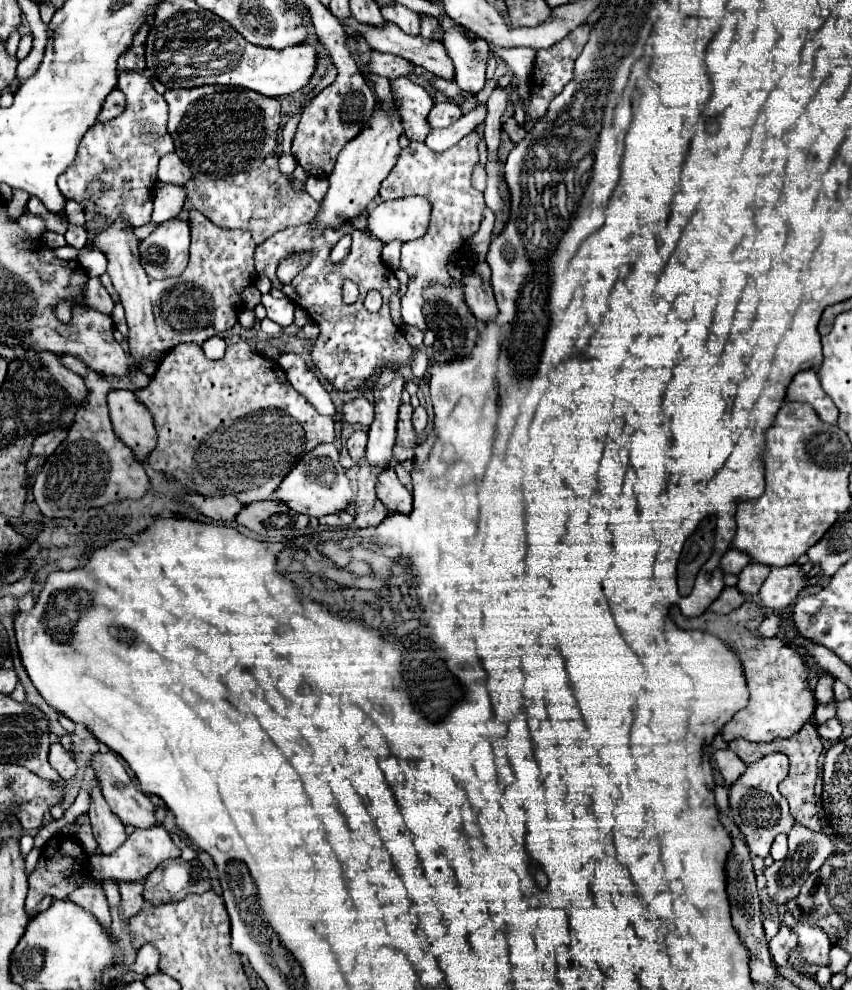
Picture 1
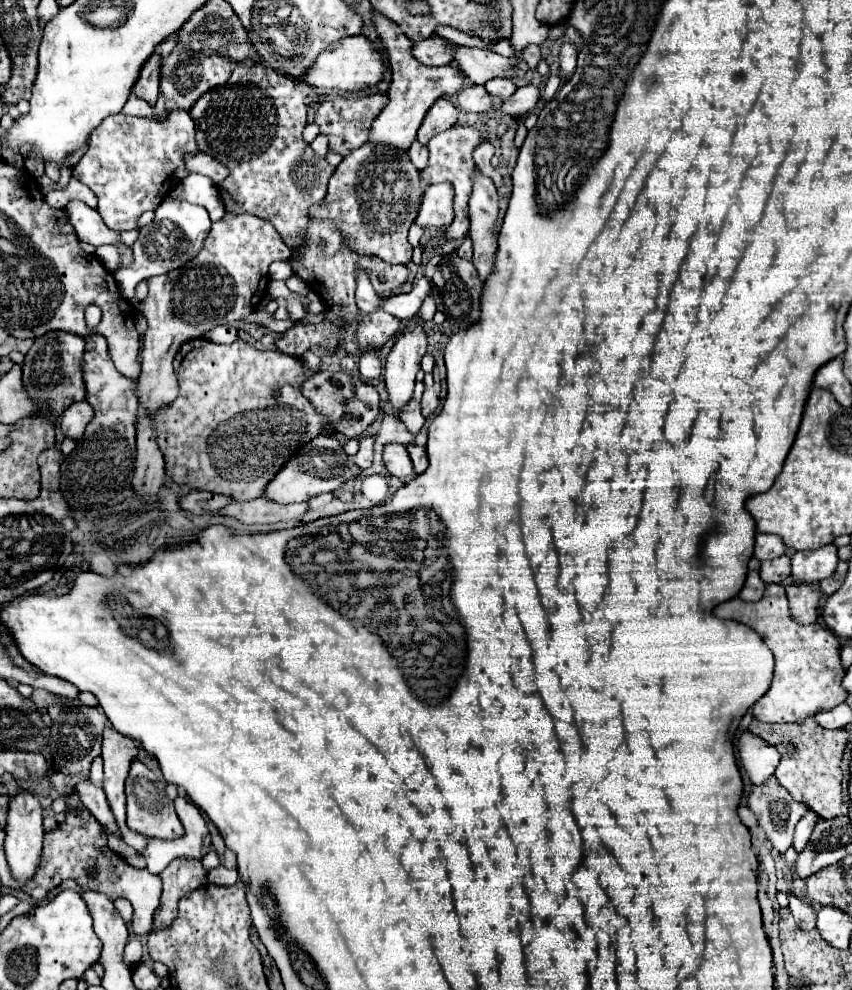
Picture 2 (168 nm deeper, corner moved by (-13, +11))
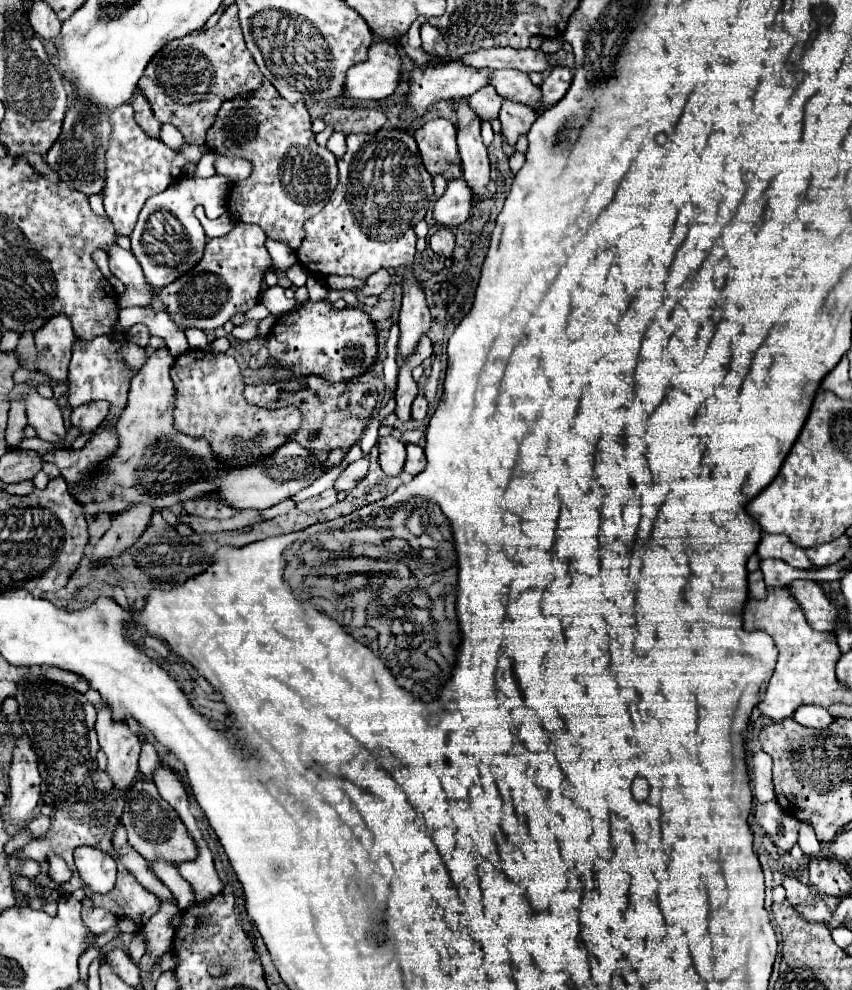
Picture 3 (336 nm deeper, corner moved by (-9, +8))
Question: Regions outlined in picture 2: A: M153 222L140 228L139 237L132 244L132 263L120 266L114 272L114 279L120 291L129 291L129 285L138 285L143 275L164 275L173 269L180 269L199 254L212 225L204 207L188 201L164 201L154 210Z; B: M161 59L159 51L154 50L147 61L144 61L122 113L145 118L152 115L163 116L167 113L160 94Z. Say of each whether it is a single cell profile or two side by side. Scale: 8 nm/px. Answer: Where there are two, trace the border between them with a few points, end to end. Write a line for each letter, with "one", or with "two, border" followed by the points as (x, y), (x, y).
A: one
B: two, border (132, 91), (136, 96), (141, 97), (152, 105), (160, 97)

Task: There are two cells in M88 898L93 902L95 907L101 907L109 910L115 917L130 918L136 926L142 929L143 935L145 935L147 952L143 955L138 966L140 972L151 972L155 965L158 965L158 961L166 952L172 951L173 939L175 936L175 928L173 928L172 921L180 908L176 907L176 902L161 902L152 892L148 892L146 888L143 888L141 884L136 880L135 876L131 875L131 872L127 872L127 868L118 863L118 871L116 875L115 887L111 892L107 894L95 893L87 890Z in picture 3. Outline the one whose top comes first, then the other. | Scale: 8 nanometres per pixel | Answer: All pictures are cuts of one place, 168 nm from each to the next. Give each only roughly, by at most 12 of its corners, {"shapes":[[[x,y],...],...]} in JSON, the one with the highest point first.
{"shapes":[[[120,863],[115,887],[87,890],[93,906],[139,928],[162,903]],[[165,901],[141,927],[147,952],[138,966],[151,972],[172,951],[172,921],[180,908]]]}

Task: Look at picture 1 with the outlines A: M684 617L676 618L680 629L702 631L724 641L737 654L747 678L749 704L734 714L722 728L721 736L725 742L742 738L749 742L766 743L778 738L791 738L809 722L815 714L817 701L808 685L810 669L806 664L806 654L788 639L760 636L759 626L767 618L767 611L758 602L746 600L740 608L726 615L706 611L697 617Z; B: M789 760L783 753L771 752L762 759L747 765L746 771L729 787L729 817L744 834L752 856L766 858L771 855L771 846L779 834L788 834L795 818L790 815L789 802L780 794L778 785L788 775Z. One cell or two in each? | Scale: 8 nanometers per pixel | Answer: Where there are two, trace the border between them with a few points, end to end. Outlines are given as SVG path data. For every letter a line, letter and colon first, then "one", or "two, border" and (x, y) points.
A: one
B: one

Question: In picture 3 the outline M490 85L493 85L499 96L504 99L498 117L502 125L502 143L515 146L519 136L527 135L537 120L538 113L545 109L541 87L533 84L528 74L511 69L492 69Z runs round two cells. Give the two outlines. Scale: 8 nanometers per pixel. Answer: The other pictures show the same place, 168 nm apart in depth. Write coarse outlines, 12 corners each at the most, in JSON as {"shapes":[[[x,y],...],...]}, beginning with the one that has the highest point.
{"shapes":[[[492,69],[490,85],[503,99],[538,112],[541,87],[528,74]],[[504,99],[498,117],[502,143],[515,146],[538,113]]]}

